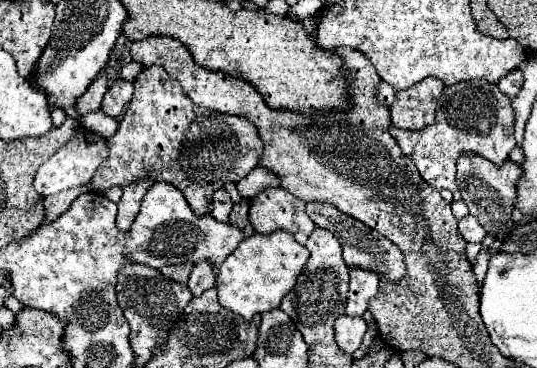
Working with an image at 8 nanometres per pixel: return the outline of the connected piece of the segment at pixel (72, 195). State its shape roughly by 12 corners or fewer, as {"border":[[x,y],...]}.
{"border":[[89,186],[65,190],[45,198],[45,222],[55,220]]}

